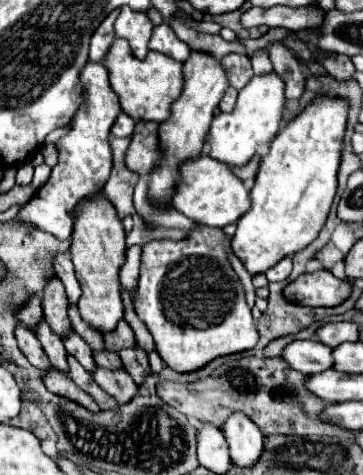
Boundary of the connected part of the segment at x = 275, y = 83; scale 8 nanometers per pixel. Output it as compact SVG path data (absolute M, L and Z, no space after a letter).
M276 73L252 77L252 81L240 91L234 111L220 113L212 119L206 135L208 157L226 163L230 167L244 167L254 153L262 157L267 155L276 133L280 131L284 101L286 101L284 85Z

